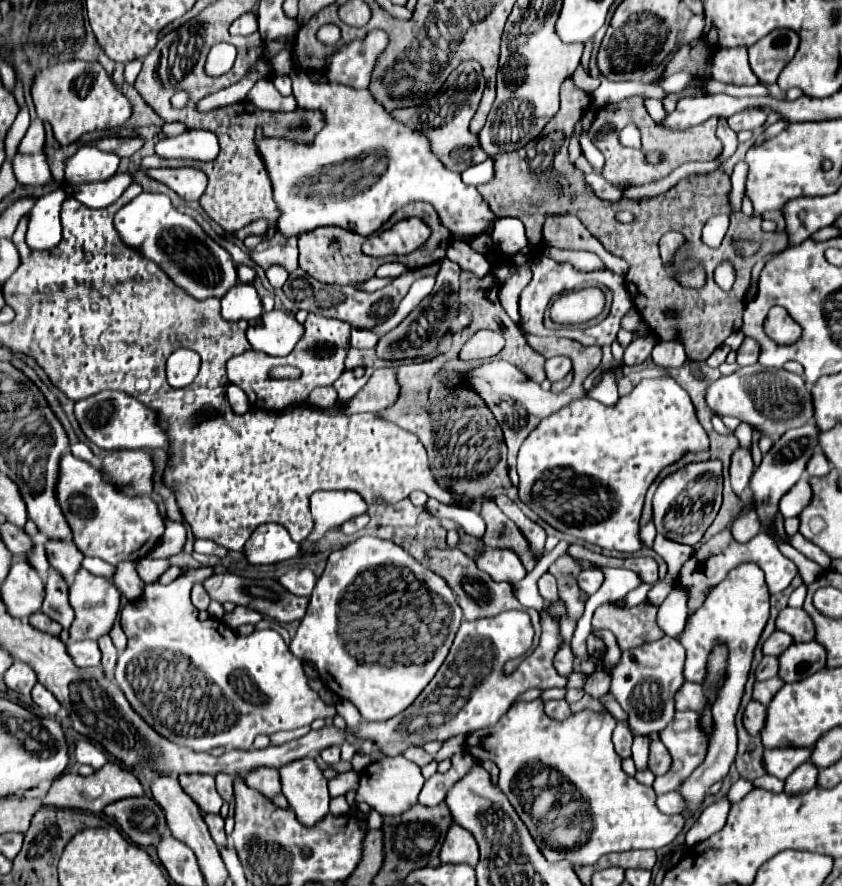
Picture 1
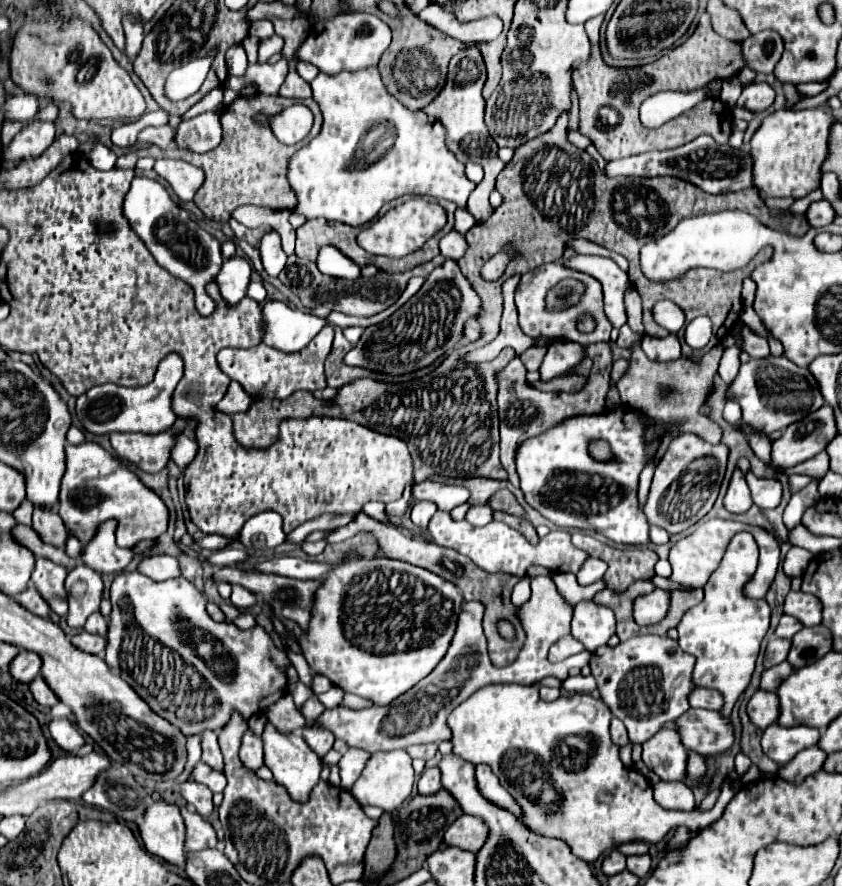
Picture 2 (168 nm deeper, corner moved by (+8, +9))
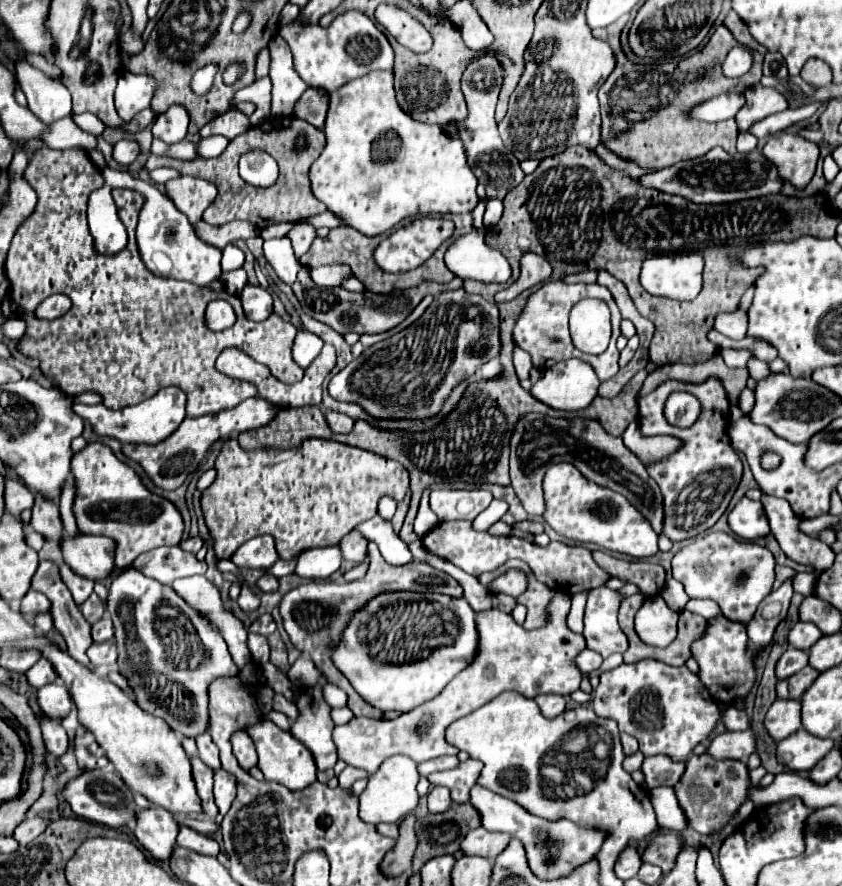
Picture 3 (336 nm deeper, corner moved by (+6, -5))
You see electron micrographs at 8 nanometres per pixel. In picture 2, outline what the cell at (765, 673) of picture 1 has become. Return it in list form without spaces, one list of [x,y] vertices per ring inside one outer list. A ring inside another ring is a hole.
[[[770,639],[766,653],[764,653],[764,667],[774,667],[786,659],[790,651],[790,641],[788,639]]]

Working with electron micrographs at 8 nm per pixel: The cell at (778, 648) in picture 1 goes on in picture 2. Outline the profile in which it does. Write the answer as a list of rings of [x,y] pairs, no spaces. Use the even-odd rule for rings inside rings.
[[[782,615],[782,619],[780,619],[774,635],[776,635],[776,637],[782,637],[782,639],[792,639],[800,629],[802,629],[802,623],[800,623],[800,621],[796,621],[794,617]]]

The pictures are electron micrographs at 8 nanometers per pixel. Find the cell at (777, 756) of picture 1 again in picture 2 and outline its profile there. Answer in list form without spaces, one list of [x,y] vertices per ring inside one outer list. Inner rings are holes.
[[[770,725],[764,729],[762,735],[762,751],[776,761],[778,765],[788,763],[798,751],[814,747],[818,743],[818,729],[810,727],[780,727],[780,725]]]

